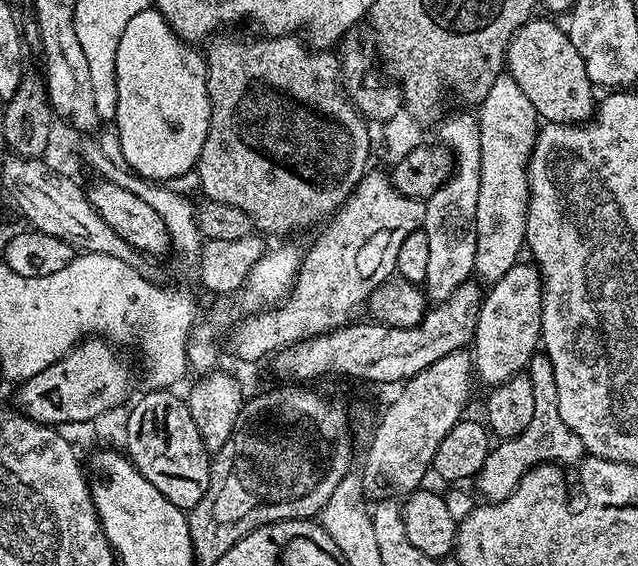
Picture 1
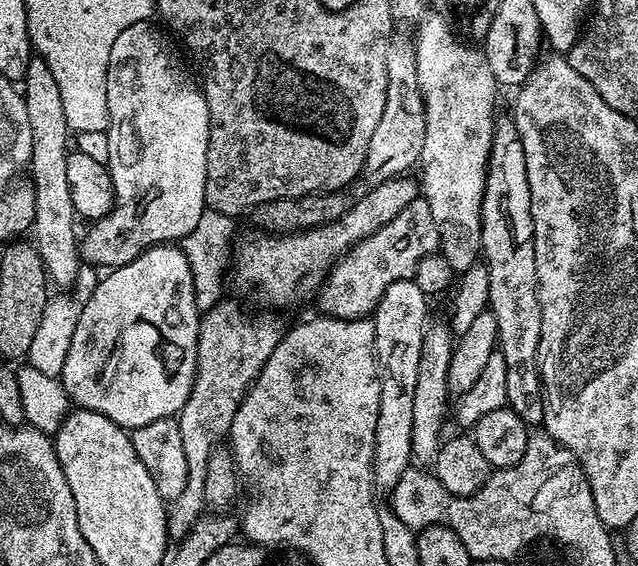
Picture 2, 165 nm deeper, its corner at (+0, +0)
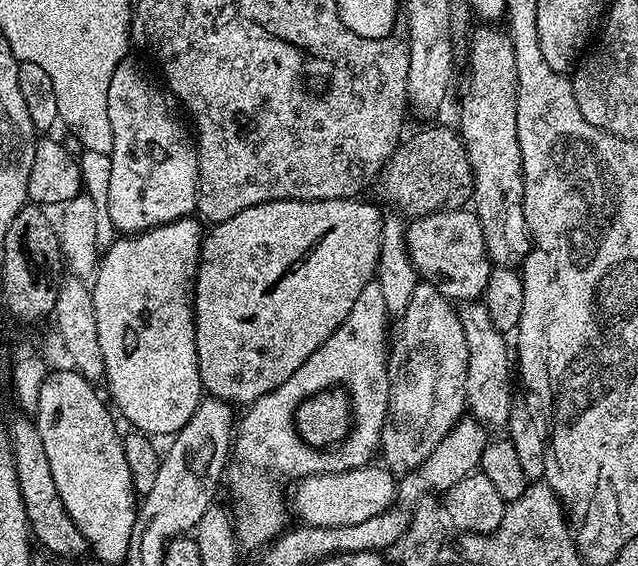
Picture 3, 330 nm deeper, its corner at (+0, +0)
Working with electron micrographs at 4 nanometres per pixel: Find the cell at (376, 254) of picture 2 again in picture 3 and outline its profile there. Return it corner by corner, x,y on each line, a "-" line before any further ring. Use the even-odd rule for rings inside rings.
467,207
453,212
432,212
407,225
408,253
421,281
433,284
449,302
480,300
494,267
488,258
486,238
475,211

